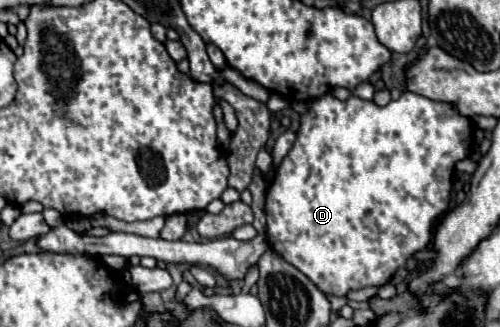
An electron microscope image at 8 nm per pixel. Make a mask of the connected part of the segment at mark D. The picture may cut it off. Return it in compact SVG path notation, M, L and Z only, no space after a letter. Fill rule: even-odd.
M403 91L399 99L391 99L385 107L375 105L373 101L363 101L359 97L349 97L345 101L339 101L331 93L321 95L319 99L311 99L305 103L307 111L301 115L299 133L297 139L287 153L287 157L281 161L277 175L273 177L267 199L265 199L265 213L267 213L267 241L269 245L283 257L287 263L295 265L301 273L305 273L323 293L345 297L349 291L363 289L363 287L381 287L385 285L399 267L407 263L407 259L419 251L425 249L433 237L435 223L439 217L445 215L449 207L449 195L453 187L453 171L455 163L463 161L469 155L471 143L473 143L473 123L469 117L459 115L457 107L453 103L441 103L427 99L423 95L417 95L413 91Z

